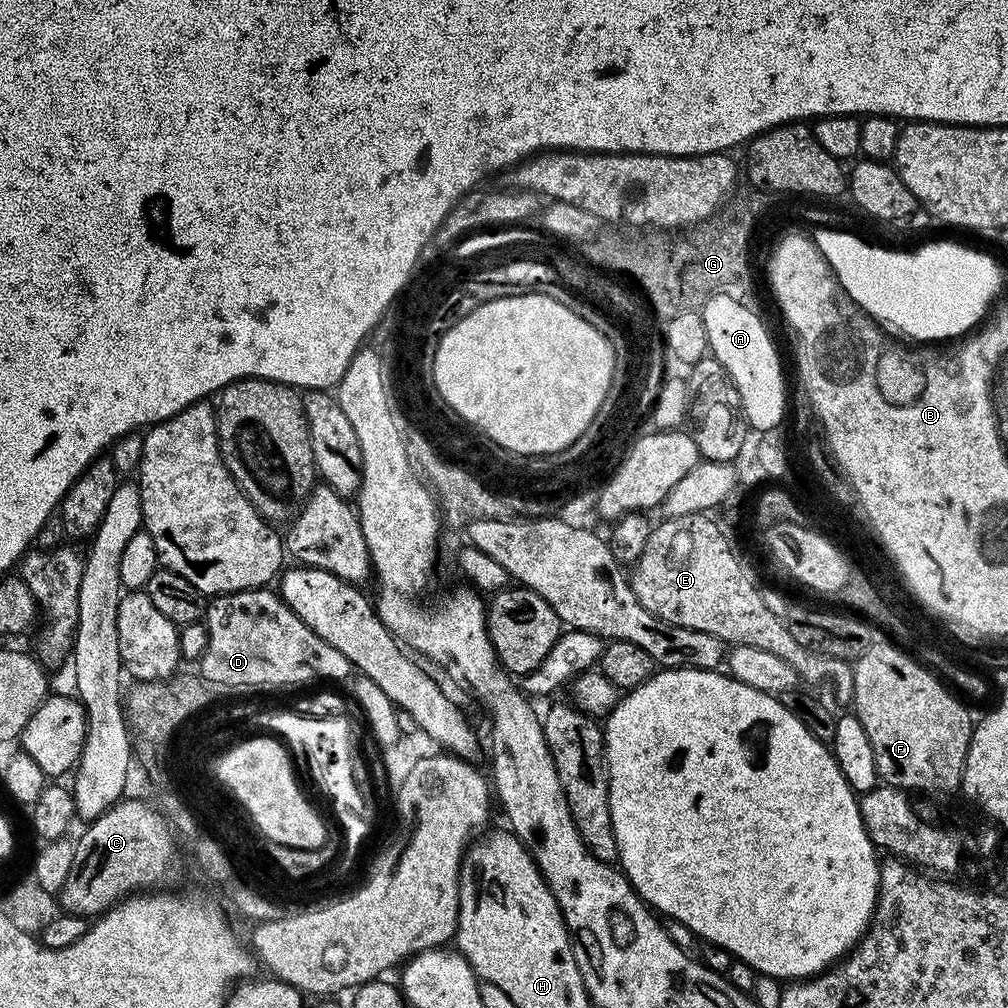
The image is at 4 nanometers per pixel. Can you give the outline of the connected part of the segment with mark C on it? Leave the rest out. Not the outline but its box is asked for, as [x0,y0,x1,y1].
[58,798,178,918]

